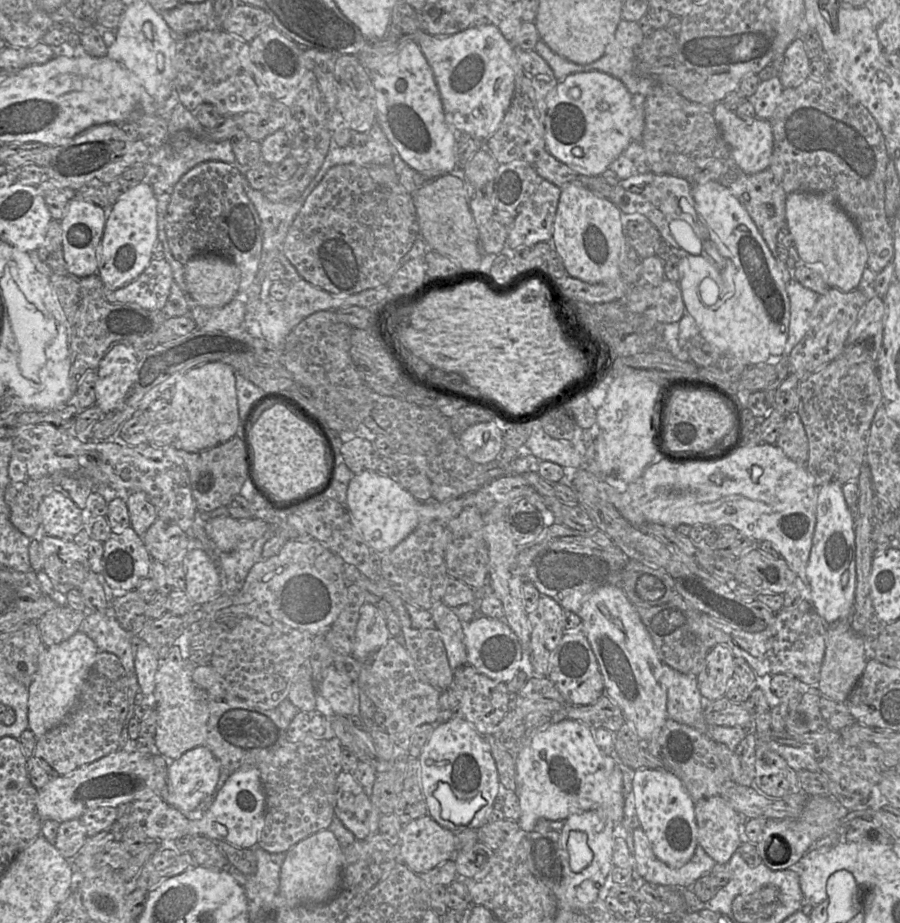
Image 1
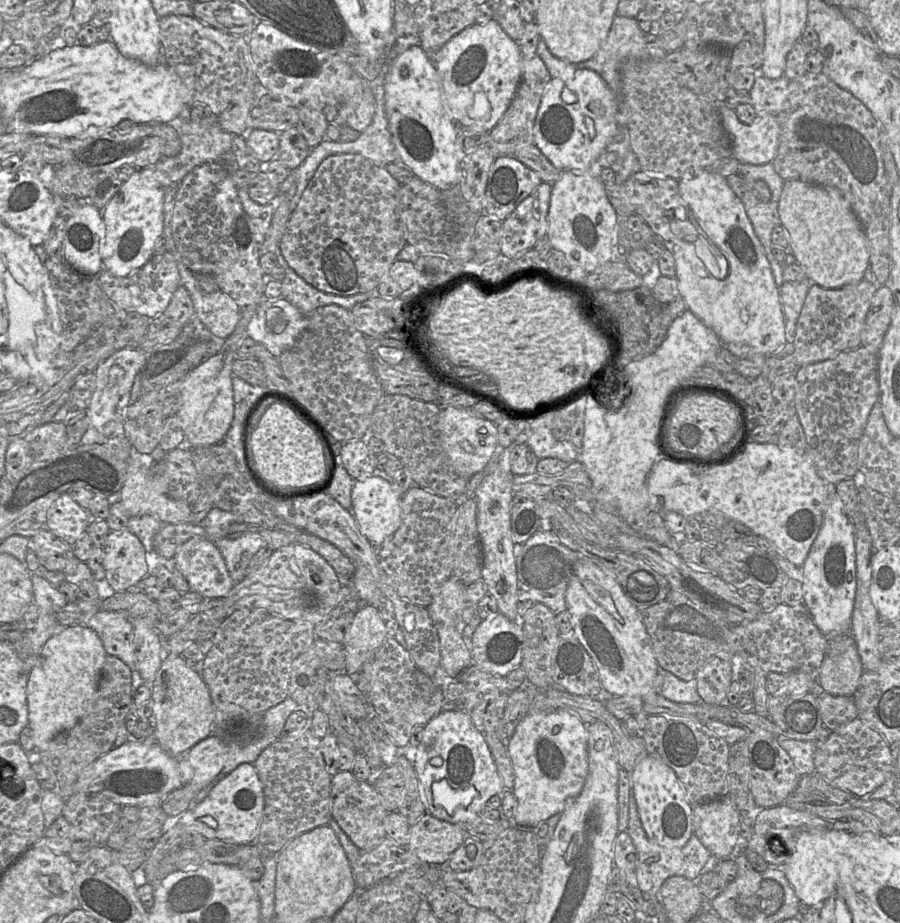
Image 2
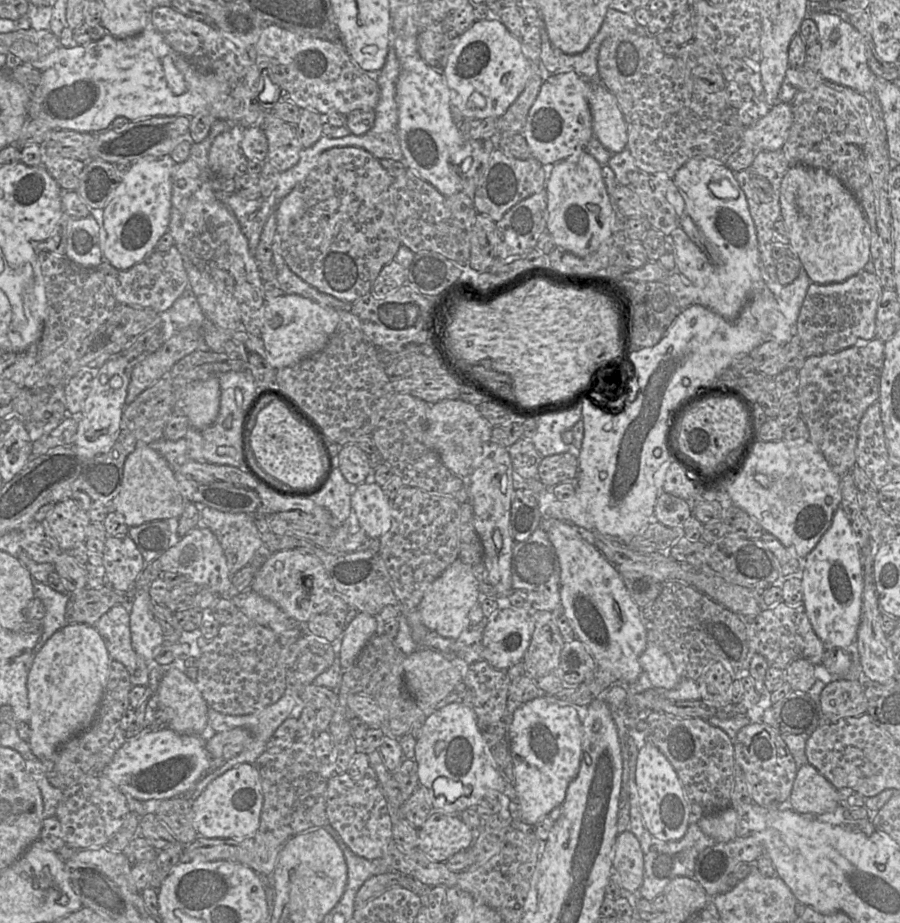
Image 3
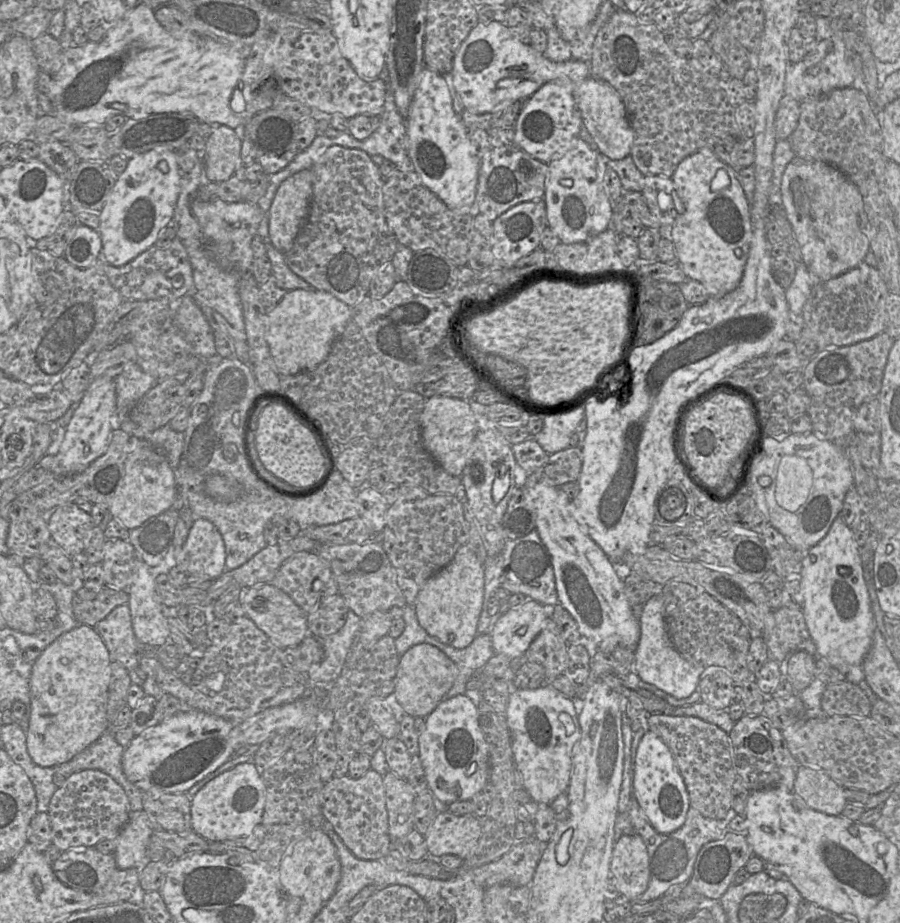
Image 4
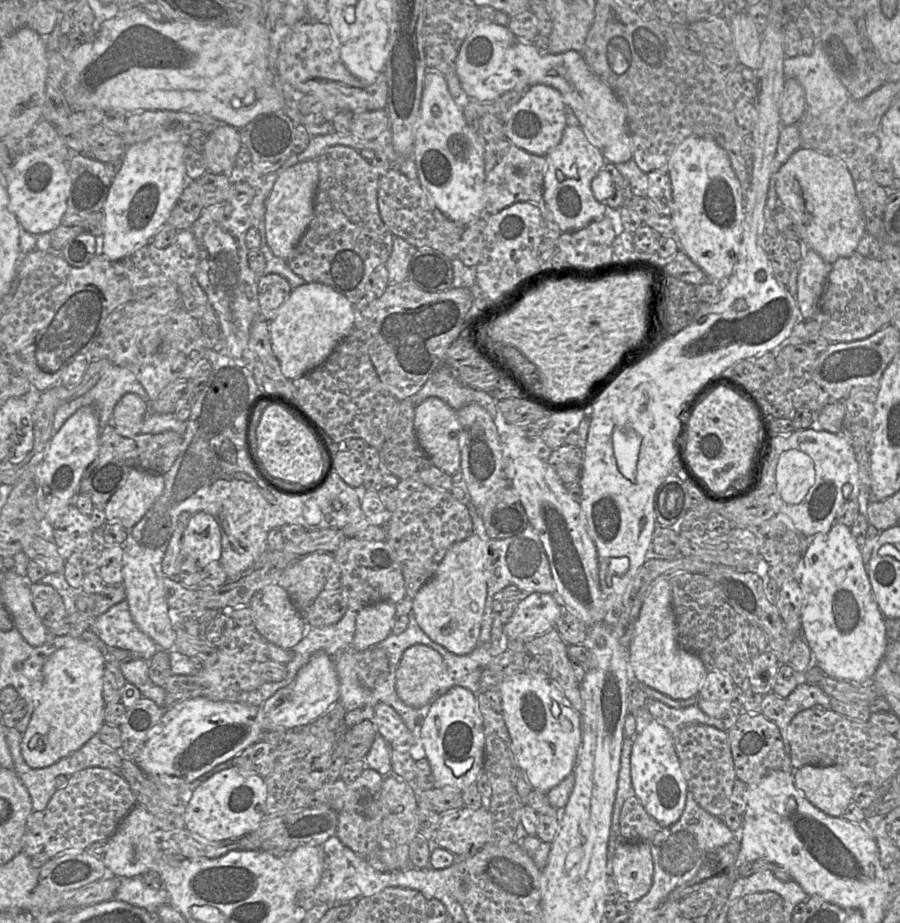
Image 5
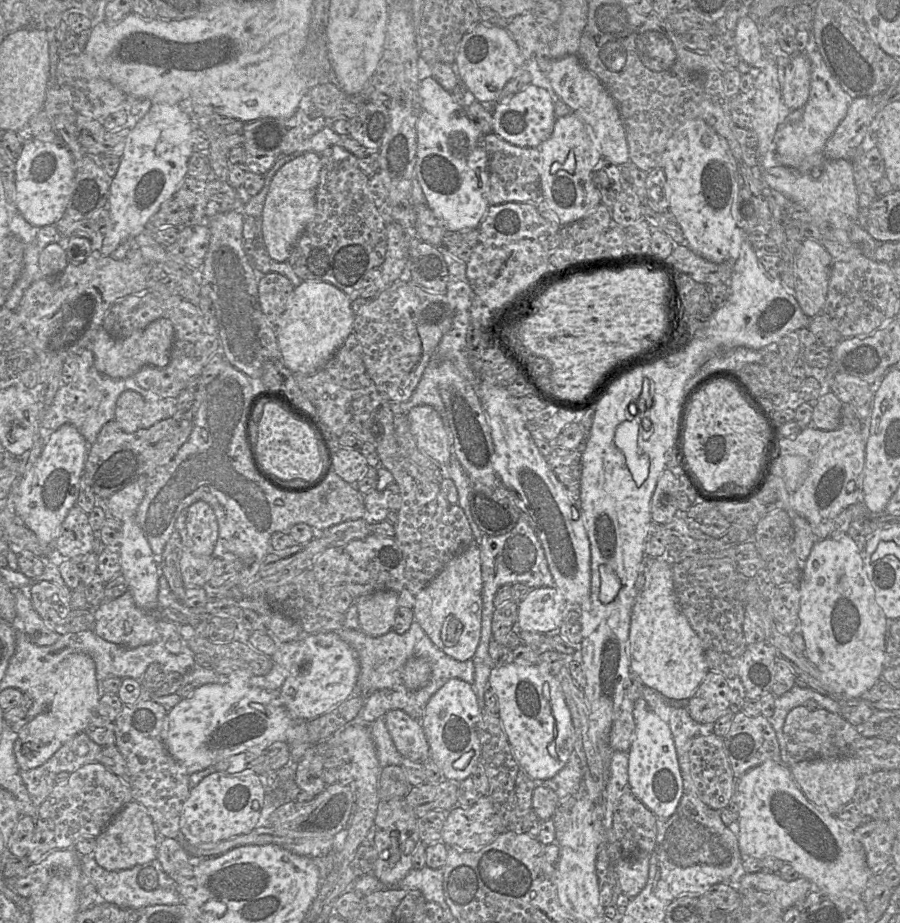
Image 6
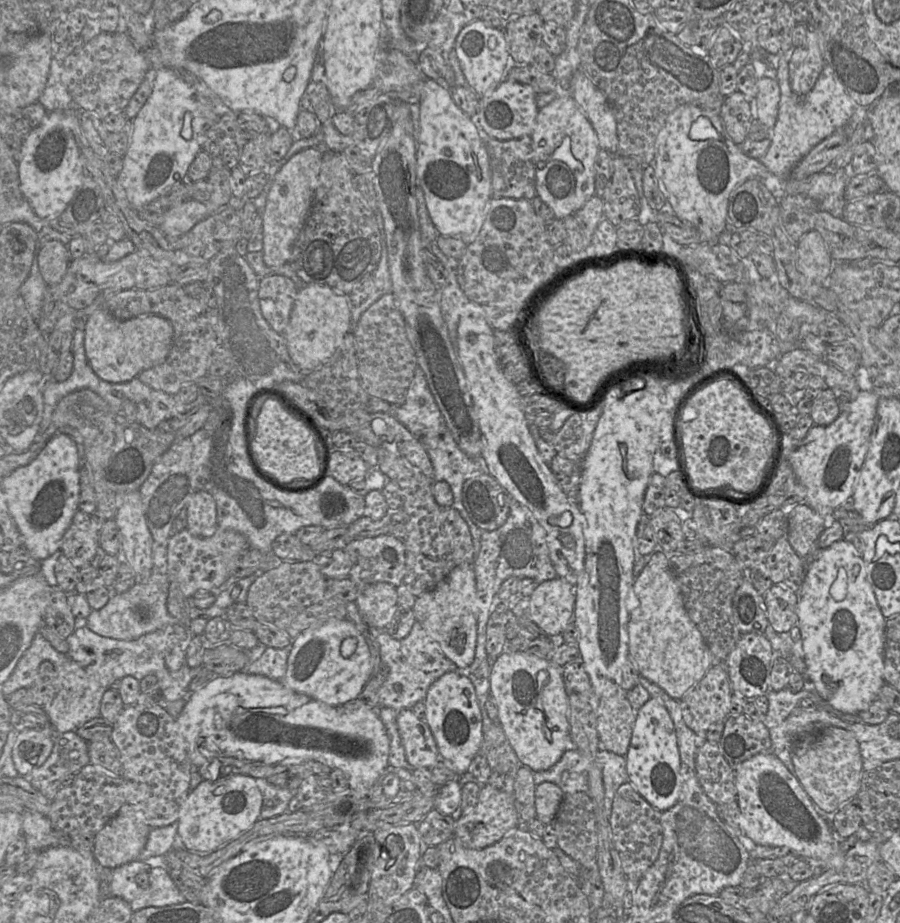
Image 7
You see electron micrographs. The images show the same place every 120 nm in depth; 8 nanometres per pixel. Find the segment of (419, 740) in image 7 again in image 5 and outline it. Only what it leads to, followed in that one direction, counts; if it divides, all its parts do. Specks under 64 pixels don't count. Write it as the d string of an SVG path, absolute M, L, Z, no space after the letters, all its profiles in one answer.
M378 703L375 707L373 723L377 733L387 741L392 749L410 752L415 761L426 757L423 748L417 746L414 733L407 728L393 707Z

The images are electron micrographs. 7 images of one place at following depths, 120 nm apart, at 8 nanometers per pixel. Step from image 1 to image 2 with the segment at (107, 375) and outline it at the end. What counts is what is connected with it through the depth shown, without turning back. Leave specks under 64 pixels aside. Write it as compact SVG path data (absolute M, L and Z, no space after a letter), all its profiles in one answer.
M122 348L103 360L95 369L96 382L90 405L86 410L89 425L107 437L113 435L118 426L123 426L124 411L130 404L130 391L134 378L145 360L145 353L139 348Z

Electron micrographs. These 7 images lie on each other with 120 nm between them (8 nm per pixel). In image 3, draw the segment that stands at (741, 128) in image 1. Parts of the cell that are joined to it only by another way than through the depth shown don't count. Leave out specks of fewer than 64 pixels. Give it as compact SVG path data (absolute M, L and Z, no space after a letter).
M777 102L768 111L763 111L759 120L743 129L742 144L756 151L782 149L793 124L789 103Z

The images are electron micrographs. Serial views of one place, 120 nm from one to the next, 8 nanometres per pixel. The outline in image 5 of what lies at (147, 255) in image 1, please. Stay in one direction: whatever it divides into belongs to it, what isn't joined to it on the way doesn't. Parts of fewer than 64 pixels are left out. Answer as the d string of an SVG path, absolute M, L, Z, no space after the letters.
M159 137L127 146L122 157L122 167L113 178L104 213L104 256L117 262L133 254L152 241L160 228L168 223L171 211L184 188L188 185L184 153L187 141L165 142Z

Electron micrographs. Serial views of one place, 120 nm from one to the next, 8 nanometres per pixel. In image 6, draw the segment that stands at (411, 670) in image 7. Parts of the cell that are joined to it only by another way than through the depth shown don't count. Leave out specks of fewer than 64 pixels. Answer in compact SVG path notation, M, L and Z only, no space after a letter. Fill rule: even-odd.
M413 621L404 634L391 630L378 637L372 637L361 630L341 628L336 631L354 651L360 666L355 693L363 700L359 715L347 725L371 724L393 709L400 709L410 717L421 720L430 698L450 679L457 678L473 685L474 665L472 659L458 661L437 648L417 621ZM411 657L425 658L431 666L431 677L428 683L419 690L406 688L403 682L403 668Z

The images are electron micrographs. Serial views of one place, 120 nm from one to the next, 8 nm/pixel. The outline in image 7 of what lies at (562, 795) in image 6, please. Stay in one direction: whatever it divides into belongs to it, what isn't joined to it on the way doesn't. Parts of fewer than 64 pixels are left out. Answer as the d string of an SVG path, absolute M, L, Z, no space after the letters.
M576 747L568 748L551 768L534 772L534 781L557 784L564 794L589 792L590 759Z

